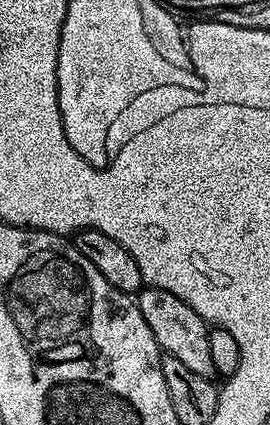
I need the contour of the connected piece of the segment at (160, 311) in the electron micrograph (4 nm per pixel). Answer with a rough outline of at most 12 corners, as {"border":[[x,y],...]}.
{"border":[[145,285],[135,299],[164,354],[216,374],[210,327],[190,304]]}

